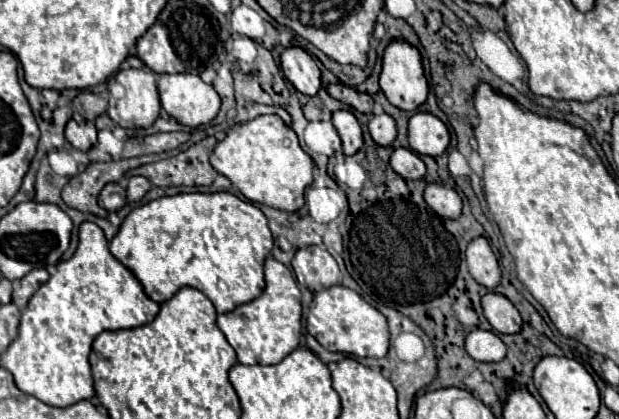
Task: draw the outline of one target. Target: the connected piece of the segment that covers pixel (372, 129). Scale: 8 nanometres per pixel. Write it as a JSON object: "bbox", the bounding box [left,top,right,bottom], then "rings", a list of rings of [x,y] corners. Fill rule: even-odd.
{"bbox":[369,113,397,147],"rings":[[[387,113],[373,115],[371,121],[369,121],[369,133],[371,133],[371,137],[373,137],[373,141],[377,145],[389,147],[397,137],[397,129],[395,129],[393,117],[389,117]]]}

